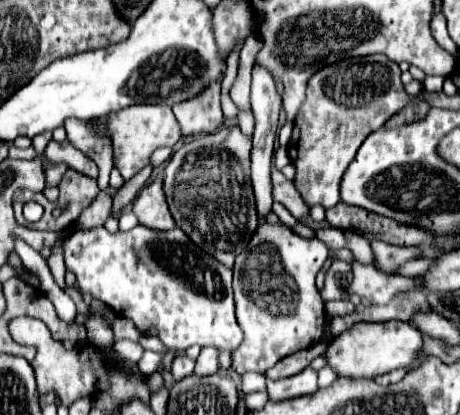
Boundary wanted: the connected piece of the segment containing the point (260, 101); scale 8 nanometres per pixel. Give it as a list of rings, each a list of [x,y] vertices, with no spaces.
[[[253,66],[251,108],[253,108],[253,116],[255,116],[255,134],[253,134],[253,150],[251,150],[251,184],[253,184],[253,192],[255,192],[259,224],[263,224],[273,206],[273,196],[271,196],[273,186],[271,186],[269,168],[271,168],[271,160],[273,160],[273,146],[275,146],[273,142],[275,142],[275,134],[277,134],[277,120],[281,114],[281,96],[275,90],[275,80],[261,66]]]

